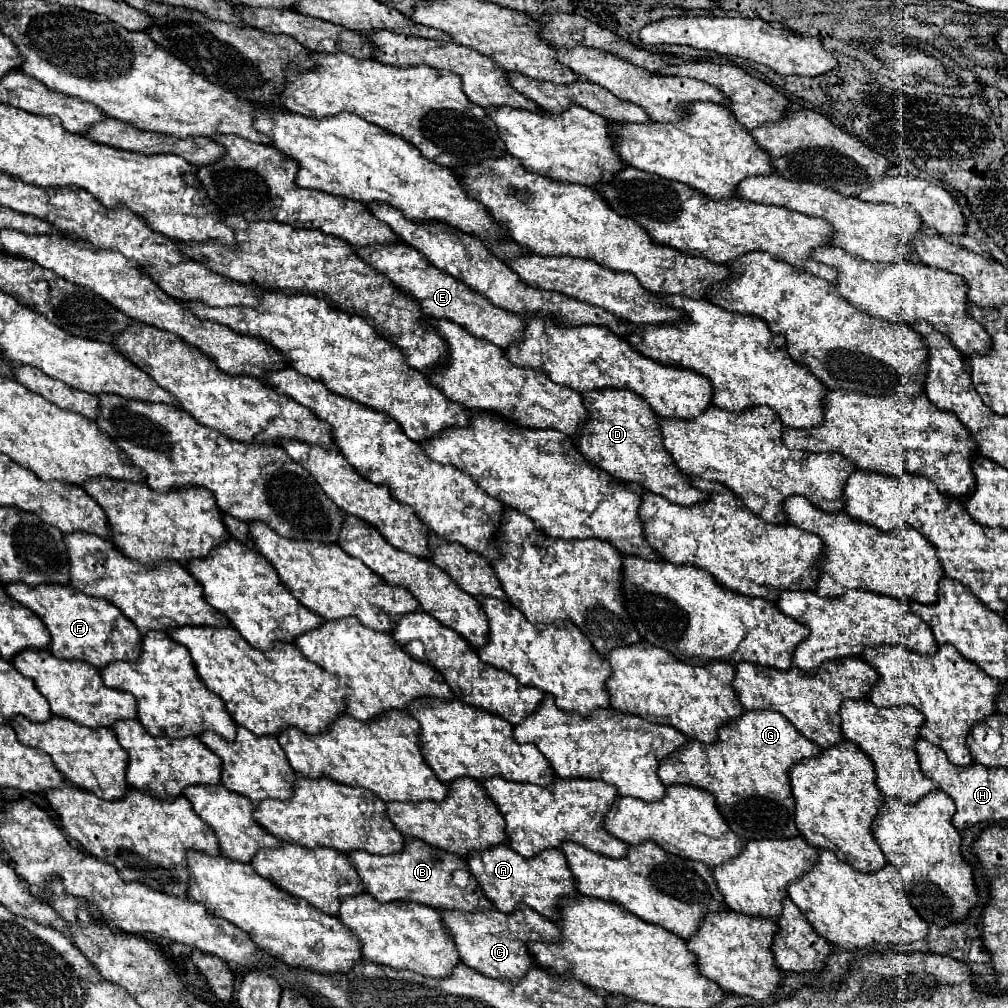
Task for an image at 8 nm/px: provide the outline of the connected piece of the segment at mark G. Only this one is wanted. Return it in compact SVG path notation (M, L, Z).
M753 710L745 712L741 718L731 720L727 726L723 726L719 740L715 744L699 744L697 740L689 740L679 752L667 756L661 762L659 778L665 786L689 784L711 792L729 828L743 840L765 840L765 838L787 840L799 834L795 826L795 800L791 796L789 770L793 764L819 754L821 746L813 744L803 734L799 734L797 728L793 728L793 724L785 716L771 710Z

